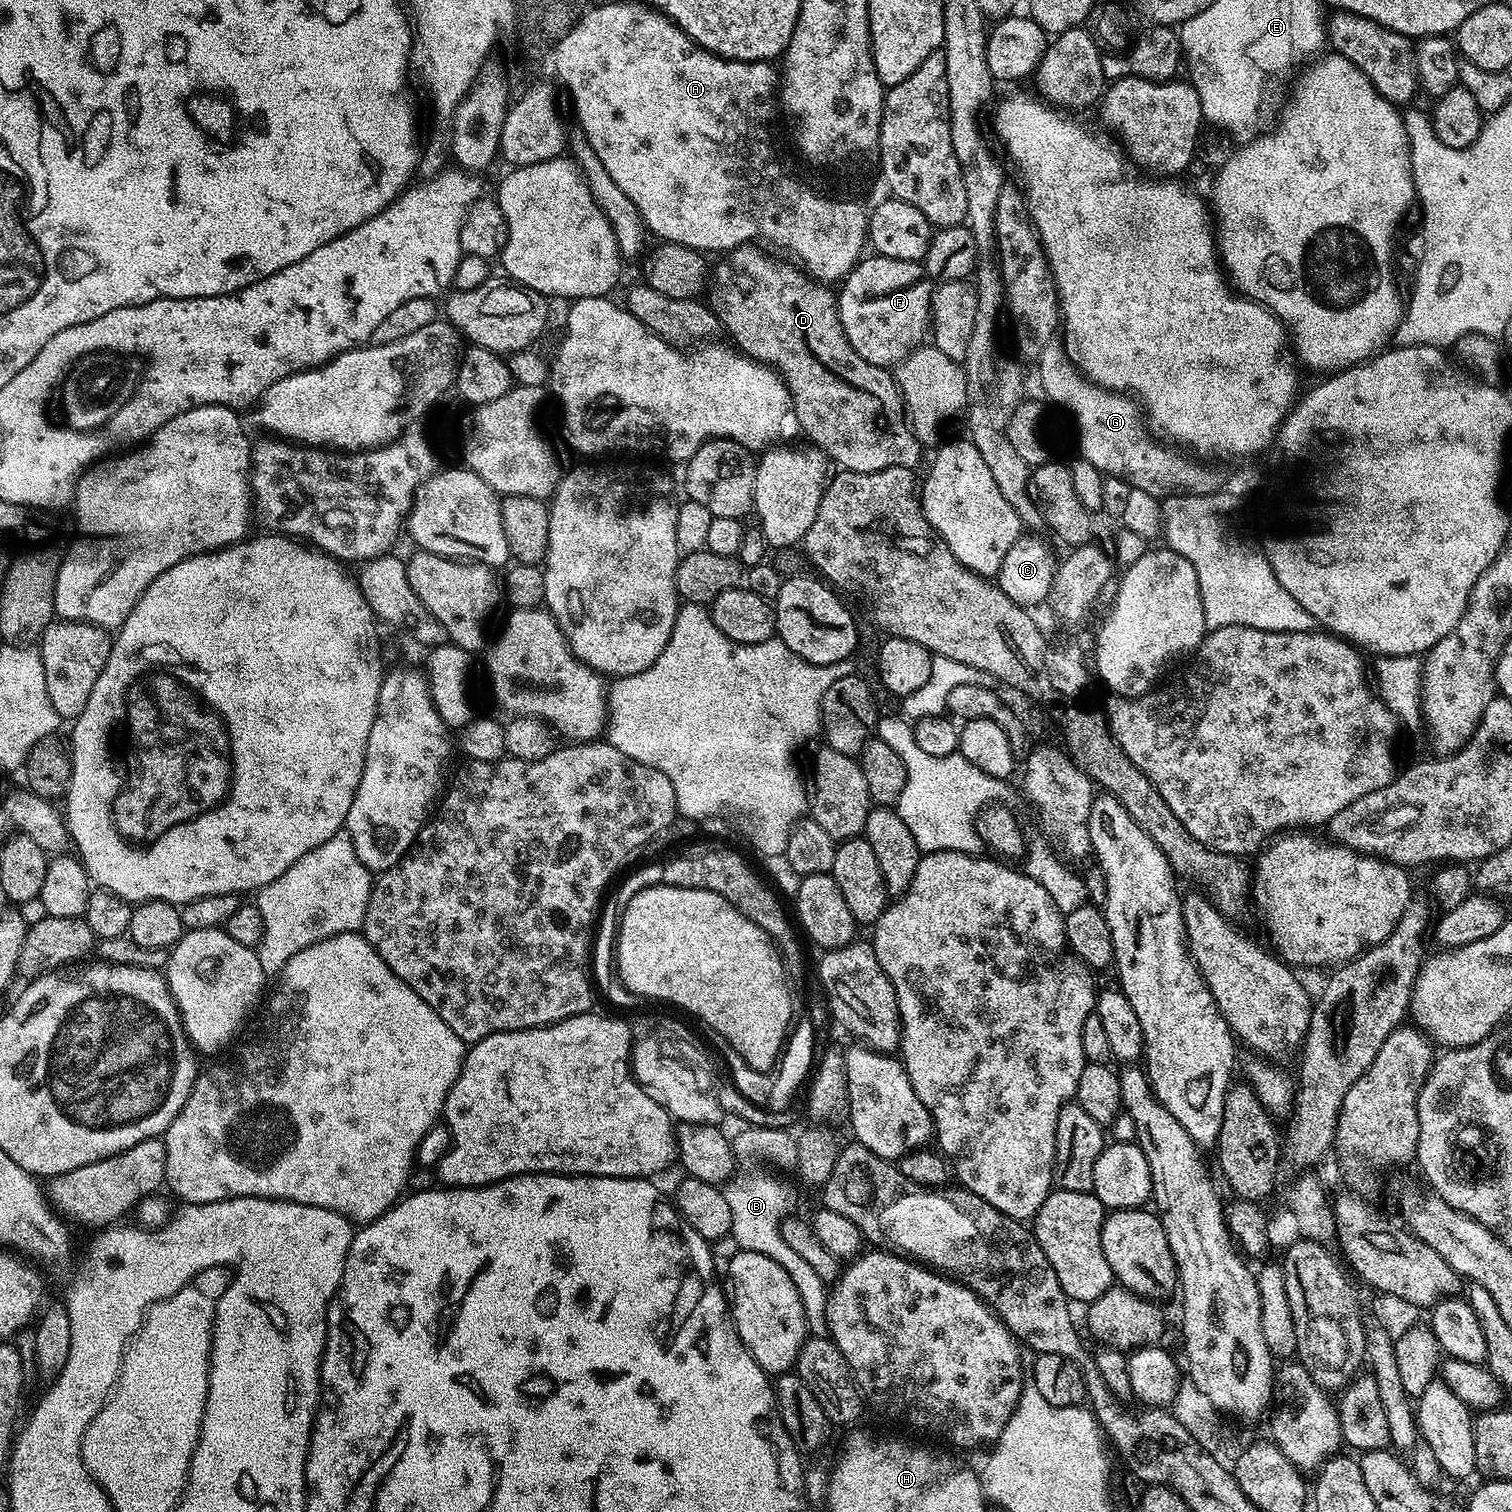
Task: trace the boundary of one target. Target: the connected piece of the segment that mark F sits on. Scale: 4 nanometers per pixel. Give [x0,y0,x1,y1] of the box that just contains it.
[838,254,934,368]

